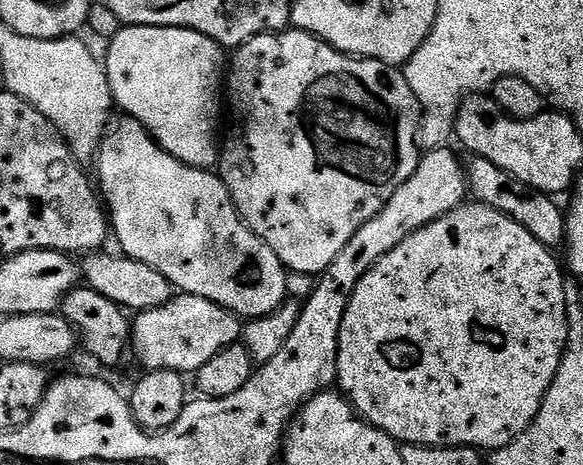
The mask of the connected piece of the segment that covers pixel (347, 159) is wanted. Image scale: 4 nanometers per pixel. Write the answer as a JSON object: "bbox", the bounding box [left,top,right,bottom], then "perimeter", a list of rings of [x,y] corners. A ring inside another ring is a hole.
{"bbox":[218,27,422,275],"perimeter":[[[289,27],[279,33],[260,33],[254,39],[250,39],[245,45],[239,46],[231,54],[230,68],[226,73],[226,105],[232,108],[232,121],[236,126],[232,134],[227,134],[222,145],[222,152],[218,162],[218,176],[223,181],[234,207],[240,213],[240,218],[248,224],[250,231],[258,235],[278,255],[278,259],[284,265],[285,270],[296,273],[312,273],[319,275],[334,263],[334,259],[341,253],[342,247],[350,243],[354,231],[362,227],[414,175],[422,156],[422,146],[418,140],[422,114],[420,104],[410,91],[410,83],[404,78],[403,72],[395,65],[387,65],[381,61],[371,61],[368,57],[351,57],[348,53],[340,53],[332,45],[319,41],[314,35],[304,33],[295,27]]]}

